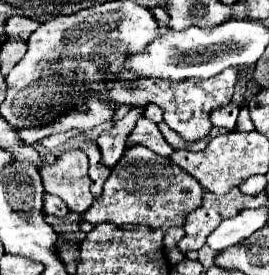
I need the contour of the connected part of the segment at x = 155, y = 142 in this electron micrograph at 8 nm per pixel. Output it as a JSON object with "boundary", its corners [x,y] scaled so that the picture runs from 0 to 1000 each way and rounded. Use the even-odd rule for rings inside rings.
{"boundary":[[[524,429],[480,495],[472,531],[509,531],[509,524],[569,545],[591,567],[636,567],[636,553],[643,553],[643,538],[613,516],[606,487],[591,480],[584,451],[546,436],[546,429]]]}

